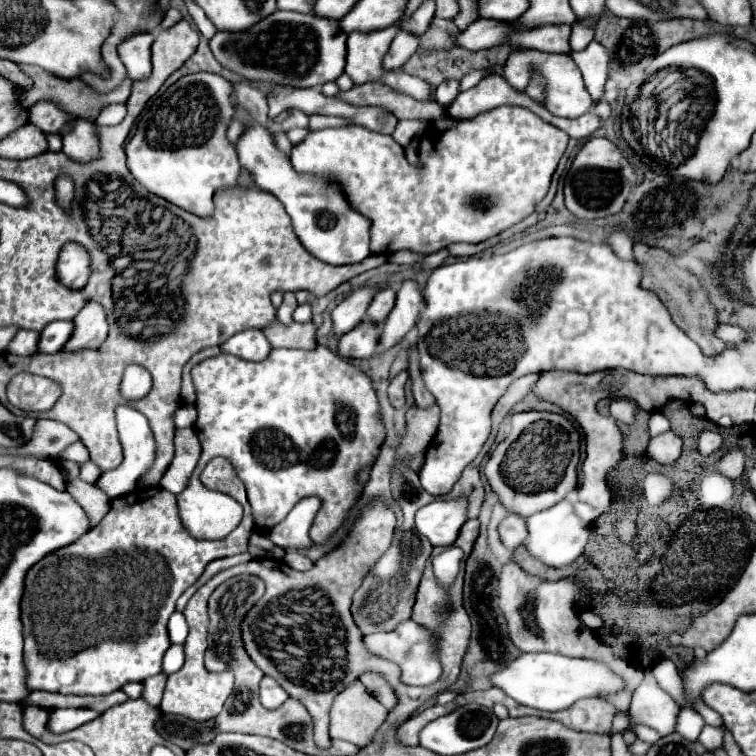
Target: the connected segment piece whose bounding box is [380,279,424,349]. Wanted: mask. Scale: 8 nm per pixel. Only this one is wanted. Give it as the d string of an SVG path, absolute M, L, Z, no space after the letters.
M406 279L396 293L396 307L392 309L392 315L388 315L388 319L384 321L380 349L390 349L416 325L422 305L424 297L418 289L416 279Z

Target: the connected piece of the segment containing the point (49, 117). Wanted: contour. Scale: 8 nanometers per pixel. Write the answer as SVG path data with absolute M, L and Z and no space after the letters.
M40 101L30 107L30 123L34 123L44 133L60 133L68 119L72 117L50 101Z

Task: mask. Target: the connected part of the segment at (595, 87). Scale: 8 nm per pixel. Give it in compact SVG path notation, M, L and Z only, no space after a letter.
M591 41L586 49L573 51L571 57L583 75L585 86L592 95L592 101L596 103L608 79L608 63L610 63L608 51L598 41Z

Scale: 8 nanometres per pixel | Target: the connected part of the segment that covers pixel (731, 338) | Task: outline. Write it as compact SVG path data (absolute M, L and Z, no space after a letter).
M718 323L716 325L716 331L714 335L726 343L742 343L746 339L746 331L742 331L740 327L734 327L734 325L724 325L724 323Z

